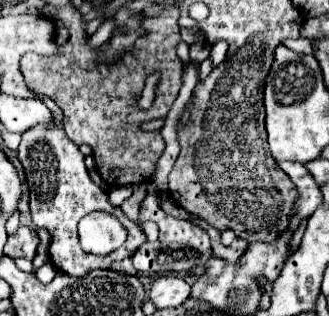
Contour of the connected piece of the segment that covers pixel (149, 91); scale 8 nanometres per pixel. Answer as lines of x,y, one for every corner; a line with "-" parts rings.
149,76
149,80
145,82
145,88
143,88
143,94
139,98
139,106
141,108
149,108
153,98
155,98
155,86
157,86
157,76

